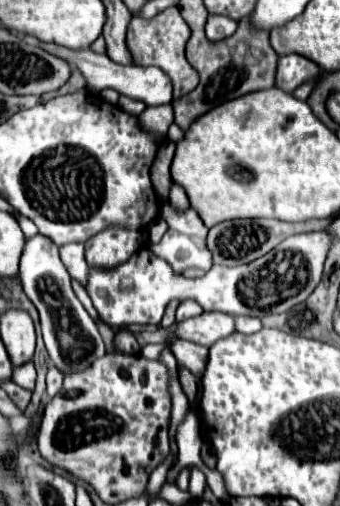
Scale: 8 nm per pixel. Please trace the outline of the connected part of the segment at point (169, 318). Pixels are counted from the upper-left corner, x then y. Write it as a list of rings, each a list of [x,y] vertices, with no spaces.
[[[173,300],[168,304],[161,321],[162,327],[168,328],[176,322],[175,313],[179,304],[180,302],[178,300]]]

